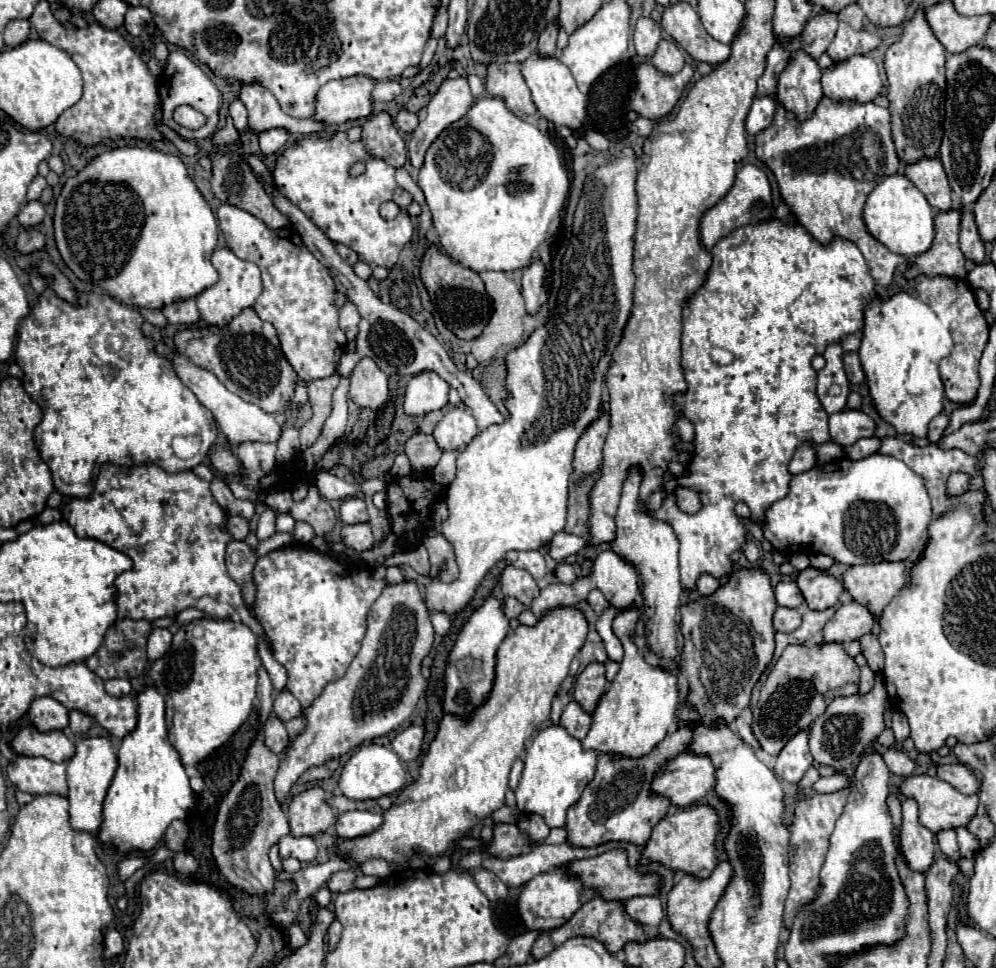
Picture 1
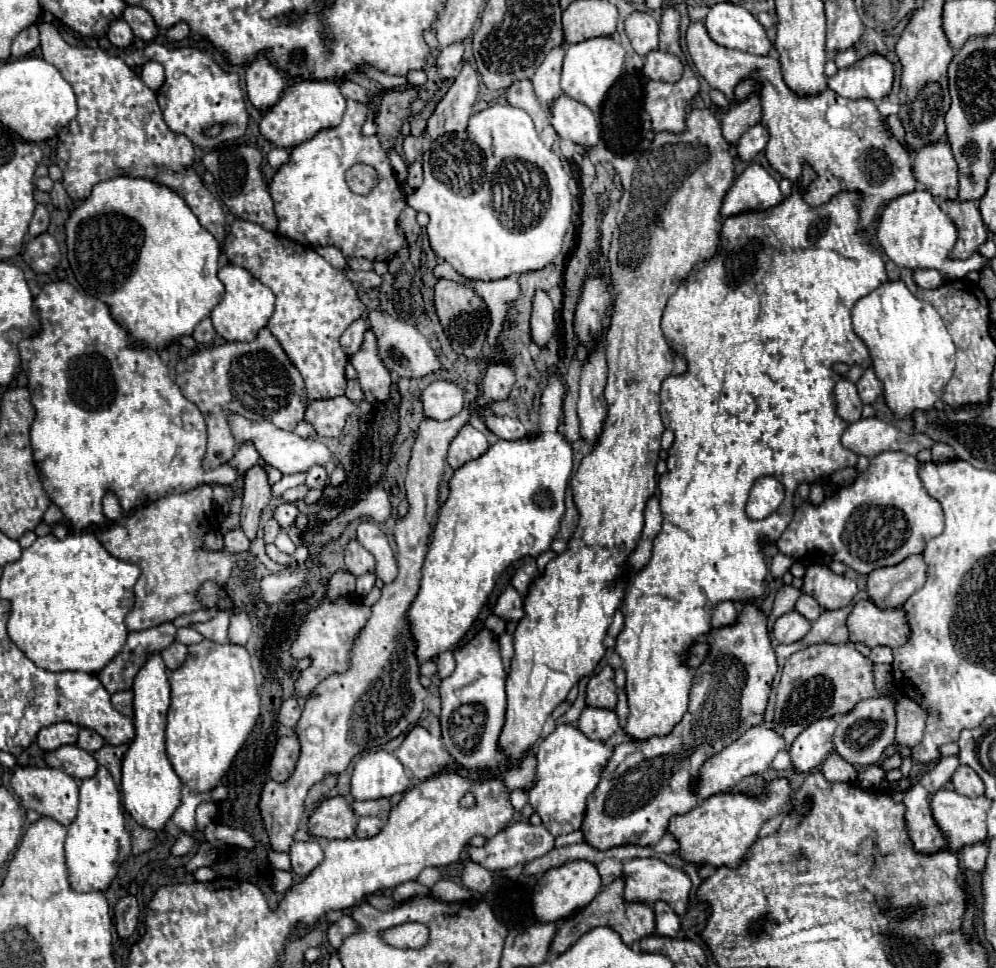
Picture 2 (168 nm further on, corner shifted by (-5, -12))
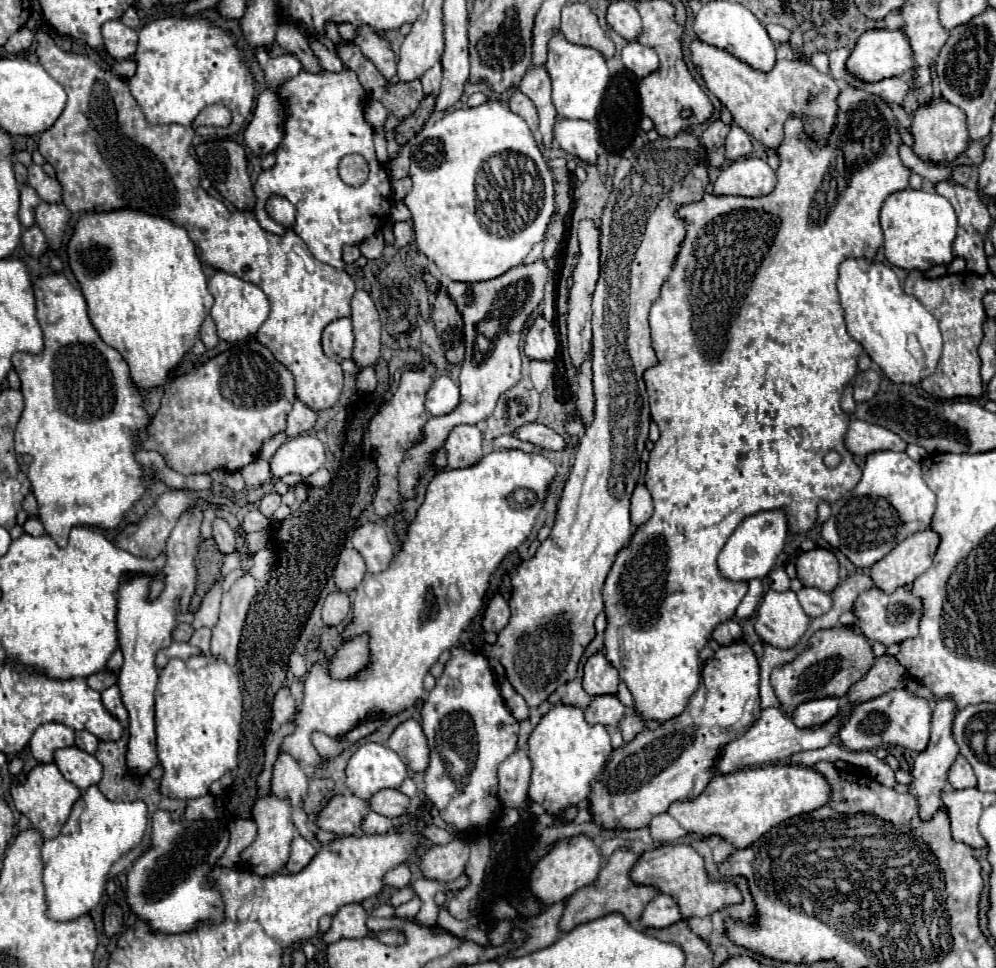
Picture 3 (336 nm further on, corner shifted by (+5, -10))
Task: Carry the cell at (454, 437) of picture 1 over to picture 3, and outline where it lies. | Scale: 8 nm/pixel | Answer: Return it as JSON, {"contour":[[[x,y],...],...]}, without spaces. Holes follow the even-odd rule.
{"contour":[[[456,426],[446,444],[448,468],[466,468],[482,458],[482,434],[476,426]]]}

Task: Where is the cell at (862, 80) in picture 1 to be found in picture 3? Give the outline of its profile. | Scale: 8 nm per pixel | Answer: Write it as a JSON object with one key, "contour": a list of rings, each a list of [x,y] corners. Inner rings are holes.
{"contour":[[[868,30],[856,42],[856,48],[846,60],[846,70],[862,82],[880,82],[884,78],[900,76],[912,68],[912,50],[902,30]]]}

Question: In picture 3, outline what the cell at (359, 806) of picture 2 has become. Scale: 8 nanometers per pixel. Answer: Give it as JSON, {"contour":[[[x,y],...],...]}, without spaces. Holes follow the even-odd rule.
{"contour":[[[380,790],[368,800],[370,810],[386,816],[386,818],[400,818],[406,808],[410,806],[410,798],[400,794],[398,790]]]}

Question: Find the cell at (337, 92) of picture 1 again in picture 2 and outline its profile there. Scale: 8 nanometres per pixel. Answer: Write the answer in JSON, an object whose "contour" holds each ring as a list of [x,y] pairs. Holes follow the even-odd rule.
{"contour":[[[296,80],[282,90],[280,100],[264,112],[260,122],[260,134],[280,146],[280,148],[294,148],[306,140],[310,140],[316,132],[324,128],[338,126],[344,114],[344,96],[340,94],[338,86],[332,82],[318,82],[318,80]]]}

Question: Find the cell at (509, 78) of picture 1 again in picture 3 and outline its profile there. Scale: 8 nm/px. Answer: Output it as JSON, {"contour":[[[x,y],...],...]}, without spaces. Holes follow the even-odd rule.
{"contour":[[[514,90],[514,94],[508,100],[508,106],[510,106],[512,112],[520,114],[528,122],[528,126],[530,126],[532,132],[538,130],[538,112],[536,112],[532,100],[526,94],[522,94],[520,90]]]}

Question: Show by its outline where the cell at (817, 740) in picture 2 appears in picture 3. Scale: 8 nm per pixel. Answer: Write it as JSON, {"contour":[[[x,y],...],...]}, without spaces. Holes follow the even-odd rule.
{"contour":[[[822,698],[816,702],[804,702],[794,710],[792,720],[800,728],[816,728],[828,724],[838,714],[838,698]]]}

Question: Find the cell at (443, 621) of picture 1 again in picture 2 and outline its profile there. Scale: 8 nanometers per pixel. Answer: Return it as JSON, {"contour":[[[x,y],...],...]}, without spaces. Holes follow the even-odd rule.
{"contour":[[[446,650],[438,656],[438,678],[440,680],[448,678],[452,672],[454,672],[454,656],[450,650]]]}

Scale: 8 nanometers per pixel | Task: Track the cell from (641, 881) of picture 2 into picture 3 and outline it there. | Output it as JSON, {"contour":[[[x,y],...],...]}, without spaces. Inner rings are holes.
{"contour":[[[666,844],[658,846],[650,852],[644,852],[638,862],[630,870],[630,880],[640,886],[654,884],[654,888],[662,894],[668,894],[676,900],[682,918],[690,916],[710,916],[716,910],[722,910],[728,904],[740,902],[740,892],[736,886],[724,884],[724,882],[708,882],[704,872],[704,860],[702,856],[684,844]]]}

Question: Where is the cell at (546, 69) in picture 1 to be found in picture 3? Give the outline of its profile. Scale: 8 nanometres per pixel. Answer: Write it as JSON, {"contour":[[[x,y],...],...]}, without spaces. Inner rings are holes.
{"contour":[[[558,118],[554,124],[554,140],[558,146],[580,160],[596,164],[596,150],[598,150],[598,130],[588,120],[570,120]]]}

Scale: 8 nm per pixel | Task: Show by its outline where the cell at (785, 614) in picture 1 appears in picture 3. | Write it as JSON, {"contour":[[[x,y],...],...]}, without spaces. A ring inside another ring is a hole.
{"contour":[[[768,590],[756,612],[758,636],[766,644],[780,648],[794,646],[800,640],[800,636],[806,632],[808,624],[810,618],[798,604],[798,598],[792,590],[786,592]]]}

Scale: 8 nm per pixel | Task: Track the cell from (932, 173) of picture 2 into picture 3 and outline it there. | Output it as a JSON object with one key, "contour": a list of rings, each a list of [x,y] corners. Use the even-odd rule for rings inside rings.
{"contour":[[[944,98],[932,102],[932,106],[922,106],[912,122],[910,134],[914,136],[912,150],[914,154],[932,164],[950,164],[958,156],[962,156],[968,148],[968,130],[966,130],[966,116],[958,106],[952,106]]]}

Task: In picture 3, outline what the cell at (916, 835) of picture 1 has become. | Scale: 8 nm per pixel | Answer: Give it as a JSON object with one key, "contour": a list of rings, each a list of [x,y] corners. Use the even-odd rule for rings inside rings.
{"contour":[[[911,679],[906,687],[906,691],[913,696],[925,698],[927,700],[934,700],[936,702],[936,710],[932,714],[932,736],[930,736],[930,744],[924,752],[918,754],[918,758],[914,760],[914,766],[912,766],[912,782],[908,784],[908,794],[912,794],[916,800],[918,800],[918,816],[922,822],[928,822],[932,820],[932,816],[940,810],[942,802],[940,802],[940,792],[944,788],[944,782],[946,782],[946,774],[948,774],[948,768],[952,766],[952,762],[956,760],[958,756],[958,746],[952,738],[952,718],[956,714],[956,708],[954,708],[954,702],[950,698],[944,698],[940,700],[936,698],[928,688],[919,684],[916,680]]]}

